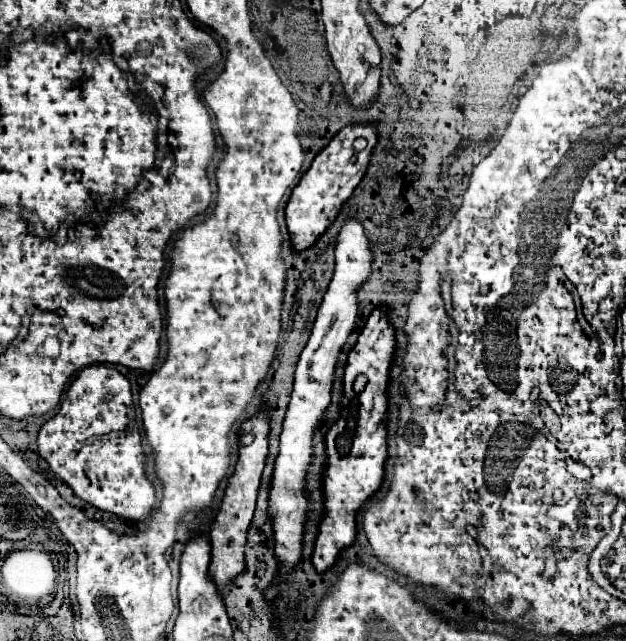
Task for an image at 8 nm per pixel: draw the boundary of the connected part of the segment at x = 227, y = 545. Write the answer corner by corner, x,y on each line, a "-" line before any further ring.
265,407
259,411
257,417
251,417
249,421
243,423
243,433
253,435
251,445
243,445
239,449
239,461
235,467
235,473
231,475
227,483
227,491
221,503
221,509
211,525
211,567
209,567
209,577
217,585
219,591
225,591
225,587
243,573
245,569
245,543
247,543
247,529
253,519
255,511
255,499
257,499
257,489
267,457
267,435
269,435
269,415

